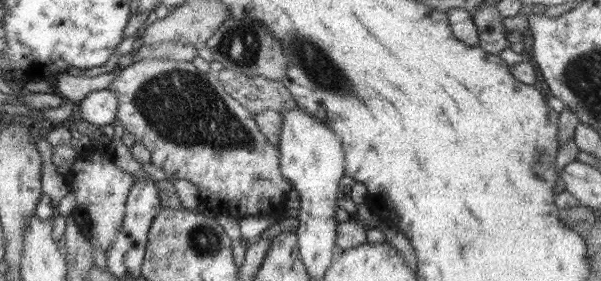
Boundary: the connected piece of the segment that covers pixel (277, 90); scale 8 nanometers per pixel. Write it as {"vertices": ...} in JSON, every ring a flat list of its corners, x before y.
{"vertices":[[221,70,216,73,224,89,249,112,271,110,278,113,297,106,295,97,281,82,259,76]]}

